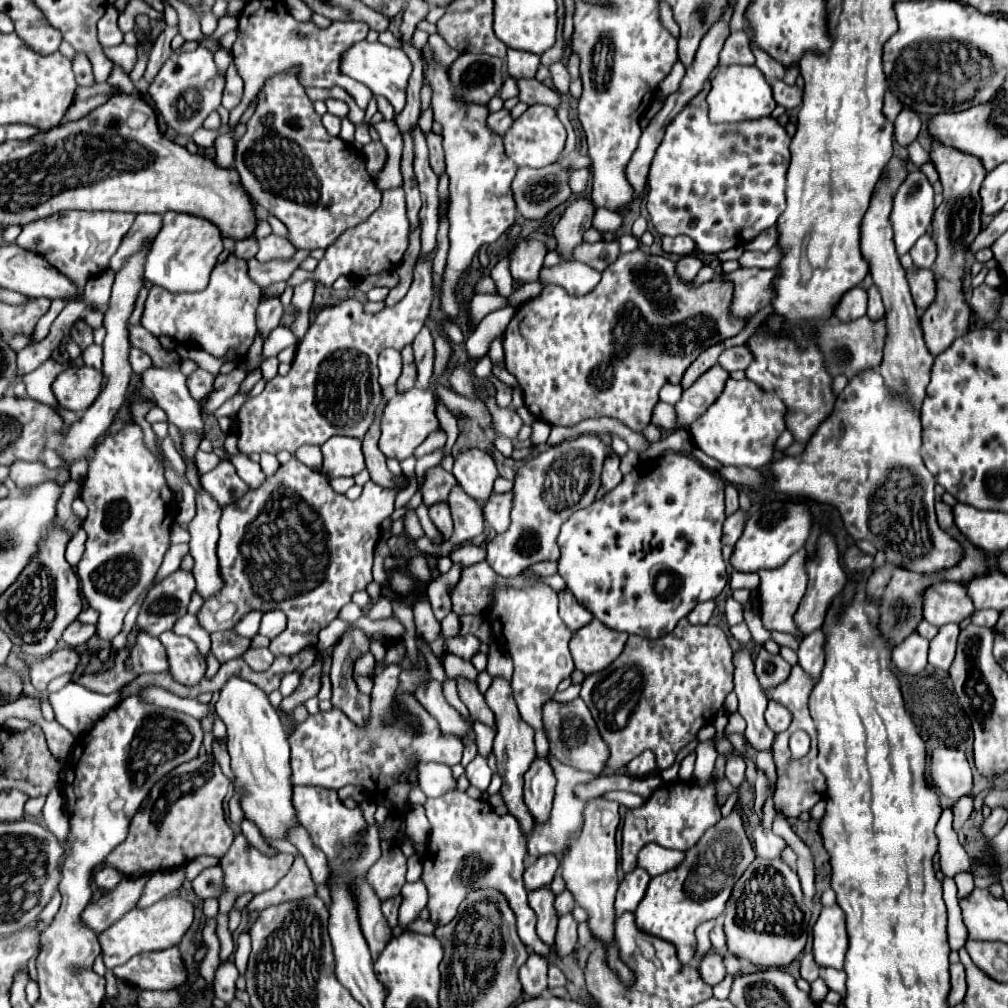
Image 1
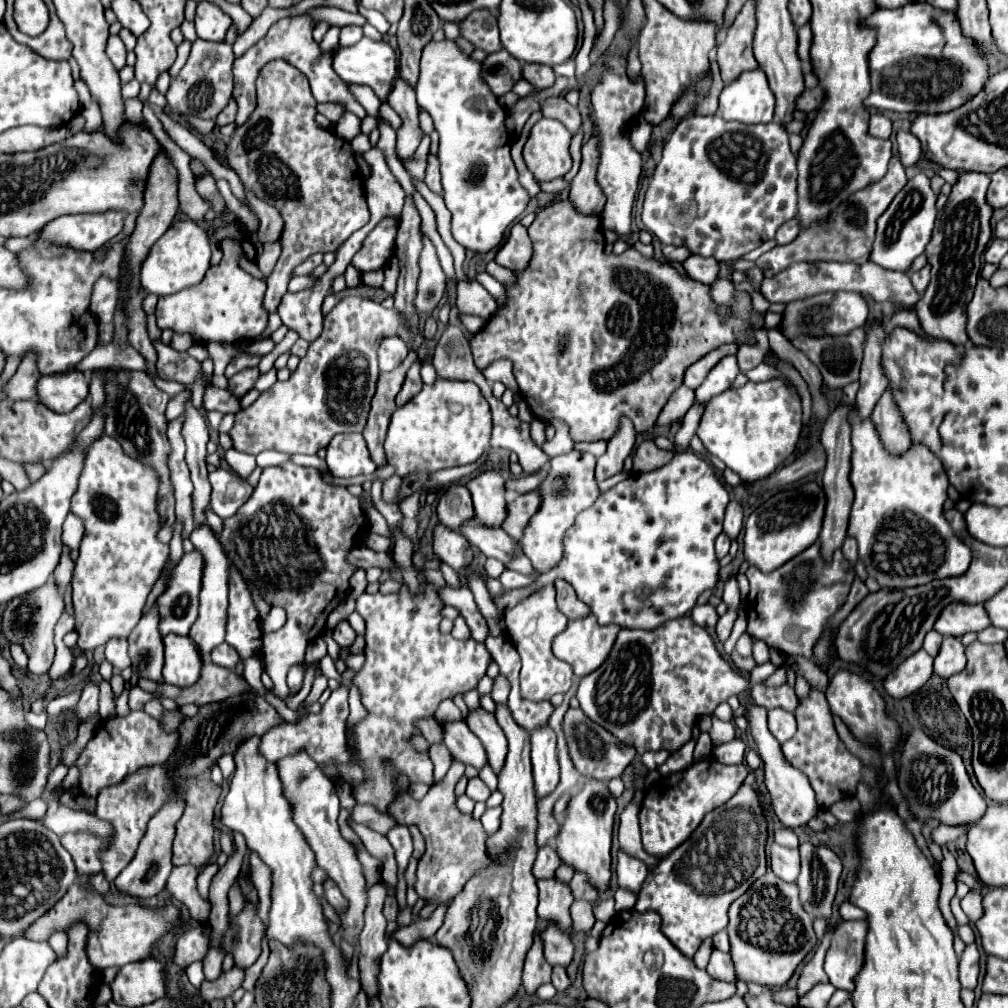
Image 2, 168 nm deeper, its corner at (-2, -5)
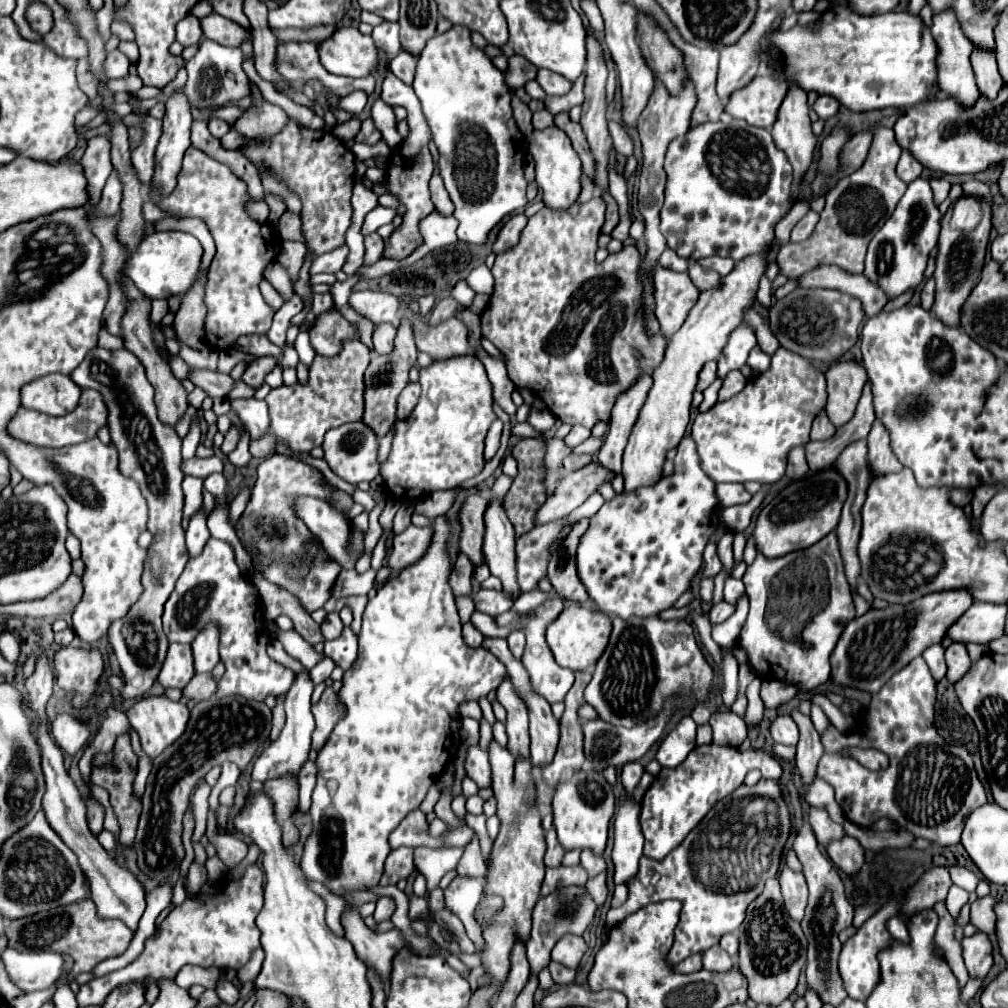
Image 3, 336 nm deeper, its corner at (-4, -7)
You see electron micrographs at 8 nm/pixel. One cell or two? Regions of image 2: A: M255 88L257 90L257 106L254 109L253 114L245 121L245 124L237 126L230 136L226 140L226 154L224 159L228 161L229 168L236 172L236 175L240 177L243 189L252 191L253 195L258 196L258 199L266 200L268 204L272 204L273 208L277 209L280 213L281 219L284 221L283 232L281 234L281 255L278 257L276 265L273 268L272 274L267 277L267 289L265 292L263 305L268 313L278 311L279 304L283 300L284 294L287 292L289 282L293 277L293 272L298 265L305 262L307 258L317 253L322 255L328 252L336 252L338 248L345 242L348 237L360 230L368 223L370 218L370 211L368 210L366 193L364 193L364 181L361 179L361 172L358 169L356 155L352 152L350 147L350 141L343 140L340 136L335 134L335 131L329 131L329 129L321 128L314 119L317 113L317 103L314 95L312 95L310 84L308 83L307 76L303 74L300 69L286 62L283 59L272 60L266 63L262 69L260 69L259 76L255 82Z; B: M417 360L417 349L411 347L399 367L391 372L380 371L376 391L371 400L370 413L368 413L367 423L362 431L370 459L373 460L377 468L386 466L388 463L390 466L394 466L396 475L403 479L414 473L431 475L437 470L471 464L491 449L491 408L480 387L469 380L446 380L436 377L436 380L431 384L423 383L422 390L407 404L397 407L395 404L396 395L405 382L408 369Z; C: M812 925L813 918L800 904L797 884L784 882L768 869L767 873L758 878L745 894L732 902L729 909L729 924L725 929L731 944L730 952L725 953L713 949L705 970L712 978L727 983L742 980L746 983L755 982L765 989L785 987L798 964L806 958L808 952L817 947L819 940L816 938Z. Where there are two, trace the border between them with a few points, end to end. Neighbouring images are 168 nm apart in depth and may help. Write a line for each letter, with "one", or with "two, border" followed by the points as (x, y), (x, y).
A: one
B: two, border (397, 407), (391, 413), (382, 444), (387, 462)
C: two, border (729, 953), (733, 967), (736, 981)

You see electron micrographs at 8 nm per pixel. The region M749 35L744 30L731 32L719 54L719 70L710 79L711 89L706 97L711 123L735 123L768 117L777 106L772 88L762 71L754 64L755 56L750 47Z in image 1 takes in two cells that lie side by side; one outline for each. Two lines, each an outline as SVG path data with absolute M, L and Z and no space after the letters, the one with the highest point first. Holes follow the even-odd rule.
M744 30L731 32L725 39L719 54L719 68L733 65L755 65L755 56L750 47L749 35Z
M733 65L719 68L716 75L710 79L711 89L706 97L711 123L735 123L768 117L777 106L772 88L756 65Z

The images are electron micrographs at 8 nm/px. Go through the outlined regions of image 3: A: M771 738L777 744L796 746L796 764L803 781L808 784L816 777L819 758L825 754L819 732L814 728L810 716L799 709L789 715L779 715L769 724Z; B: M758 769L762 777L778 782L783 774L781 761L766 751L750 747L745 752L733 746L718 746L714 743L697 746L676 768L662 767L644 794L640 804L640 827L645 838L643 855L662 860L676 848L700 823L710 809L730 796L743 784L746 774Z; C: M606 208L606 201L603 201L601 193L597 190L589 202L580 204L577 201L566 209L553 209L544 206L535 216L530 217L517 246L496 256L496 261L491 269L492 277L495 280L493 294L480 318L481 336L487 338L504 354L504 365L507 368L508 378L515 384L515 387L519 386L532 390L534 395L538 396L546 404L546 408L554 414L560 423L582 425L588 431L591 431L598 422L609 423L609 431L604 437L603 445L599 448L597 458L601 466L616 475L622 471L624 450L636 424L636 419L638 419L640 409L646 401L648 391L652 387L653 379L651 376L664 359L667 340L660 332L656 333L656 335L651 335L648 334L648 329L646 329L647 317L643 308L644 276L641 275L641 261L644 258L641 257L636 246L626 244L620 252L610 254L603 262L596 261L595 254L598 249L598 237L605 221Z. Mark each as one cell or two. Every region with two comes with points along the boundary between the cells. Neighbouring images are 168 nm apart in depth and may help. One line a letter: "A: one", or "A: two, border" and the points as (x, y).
A: two, border (789, 714), (798, 731), (796, 745)
B: one
C: two, border (650, 377), (647, 374), (643, 374), (616, 399), (611, 407), (609, 422)

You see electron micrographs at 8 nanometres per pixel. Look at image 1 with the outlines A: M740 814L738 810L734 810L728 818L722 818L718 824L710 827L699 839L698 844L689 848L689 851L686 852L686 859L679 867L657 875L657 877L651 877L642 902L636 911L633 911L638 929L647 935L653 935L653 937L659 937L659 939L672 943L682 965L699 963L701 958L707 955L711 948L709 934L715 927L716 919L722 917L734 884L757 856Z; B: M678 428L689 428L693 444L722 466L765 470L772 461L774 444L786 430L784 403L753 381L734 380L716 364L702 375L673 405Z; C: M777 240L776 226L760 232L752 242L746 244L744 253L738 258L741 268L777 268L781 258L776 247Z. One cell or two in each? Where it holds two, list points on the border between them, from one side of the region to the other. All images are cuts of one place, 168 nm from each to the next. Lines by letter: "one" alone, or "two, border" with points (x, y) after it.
A: two, border (715, 920), (705, 920), (694, 930), (696, 939), (694, 962)
B: two, border (729, 378), (725, 381), (721, 393), (689, 427)
C: two, border (775, 246), (764, 251), (745, 251)

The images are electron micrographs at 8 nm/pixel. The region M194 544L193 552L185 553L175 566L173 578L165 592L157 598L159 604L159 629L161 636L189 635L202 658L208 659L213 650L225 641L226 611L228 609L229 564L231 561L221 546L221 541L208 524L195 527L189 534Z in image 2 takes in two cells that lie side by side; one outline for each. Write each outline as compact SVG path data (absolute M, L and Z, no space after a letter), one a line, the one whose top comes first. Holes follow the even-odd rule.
M201 524L195 527L189 534L194 548L204 557L204 571L202 577L202 589L199 594L199 615L192 624L189 637L198 647L202 658L208 659L213 650L225 641L226 637L226 611L228 609L228 588L229 588L229 564L231 561L221 546L221 541L216 538L215 533L208 524Z
M196 549L188 554L185 553L180 563L175 566L169 586L157 598L160 615L159 629L162 637L167 636L167 634L189 635L190 628L196 621L197 615L199 615L199 594L202 589L204 566L204 557Z

